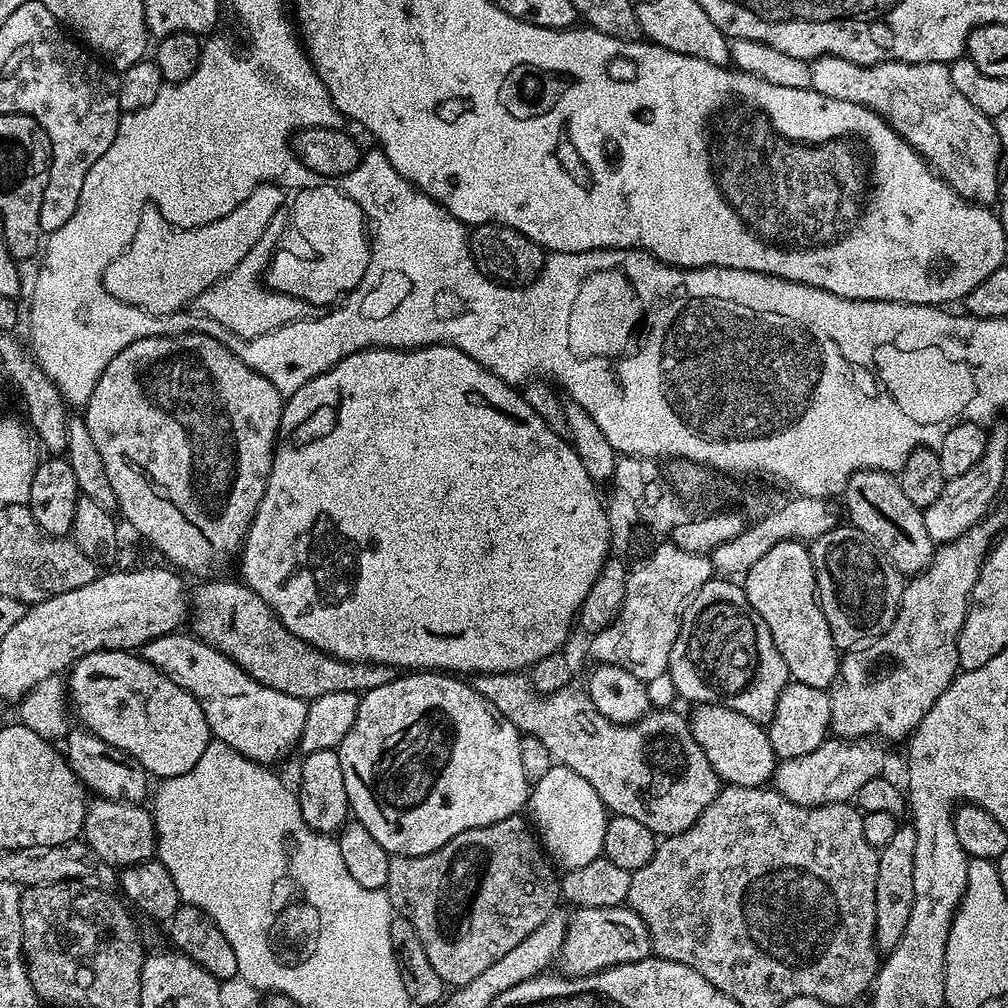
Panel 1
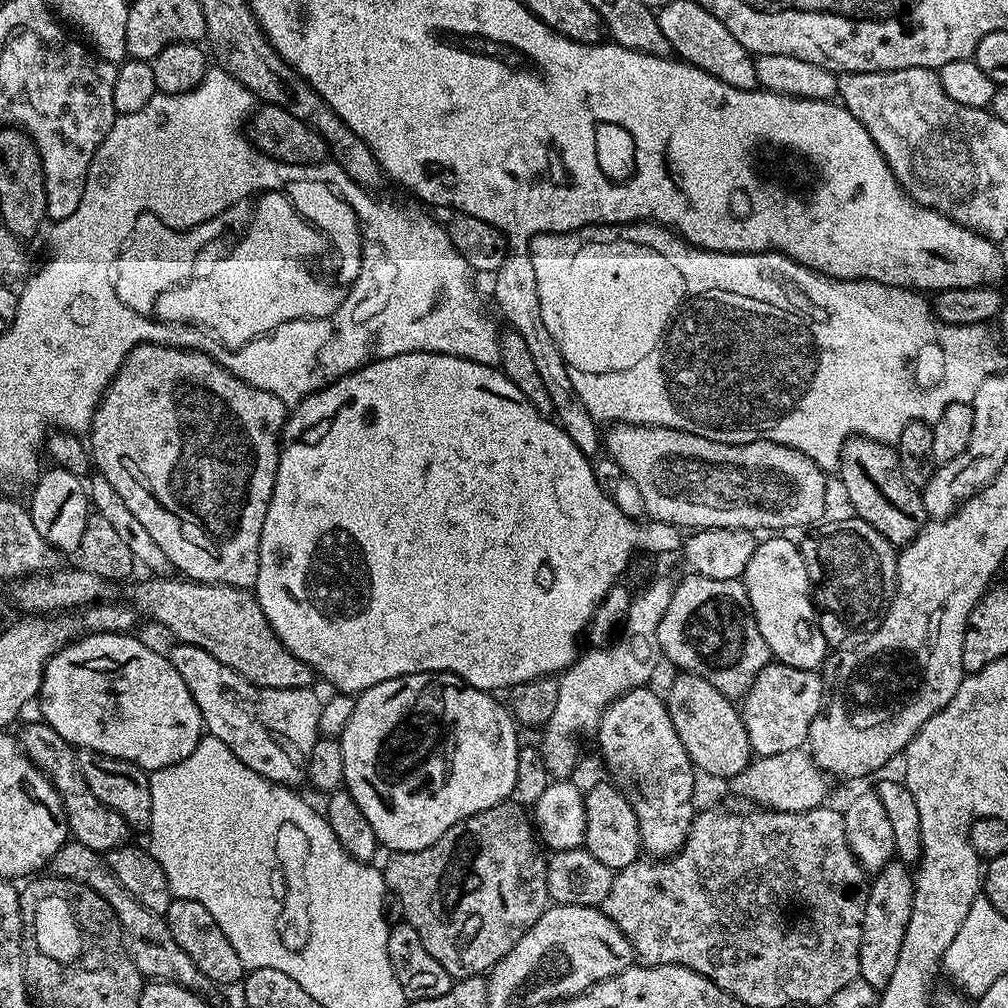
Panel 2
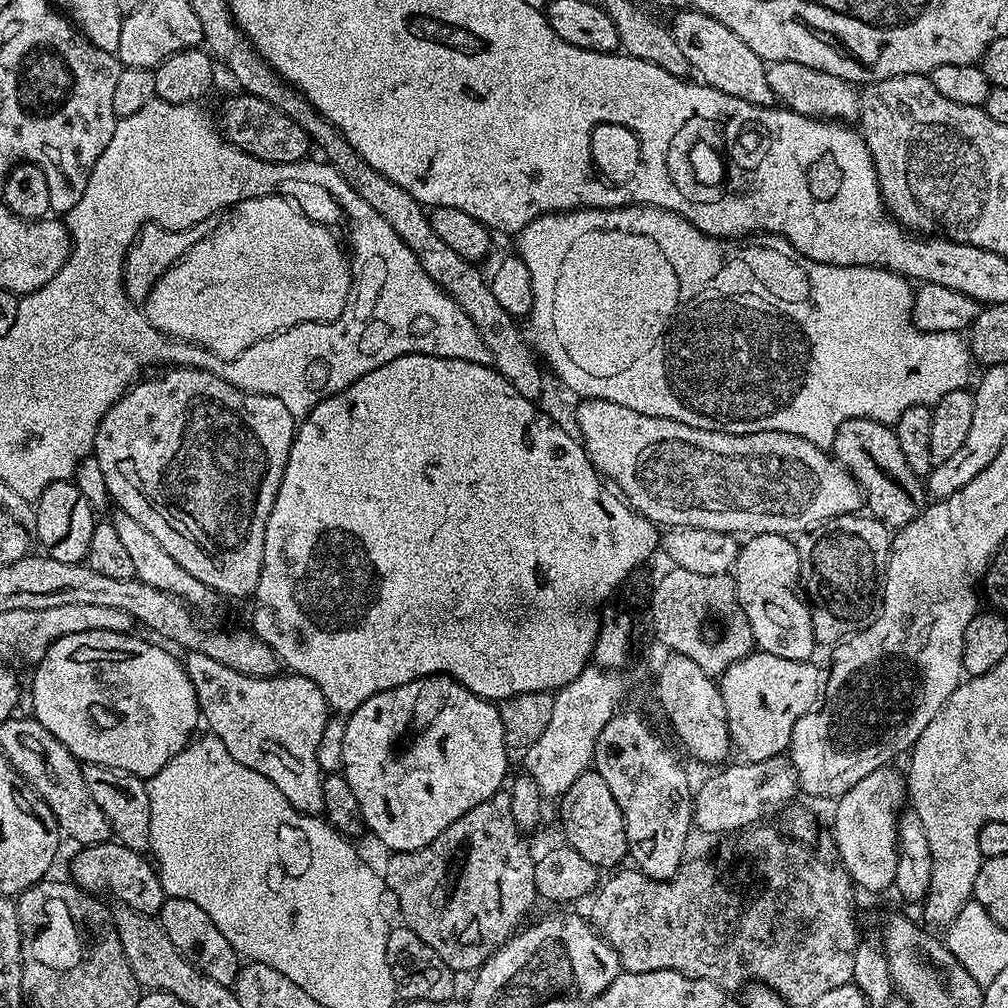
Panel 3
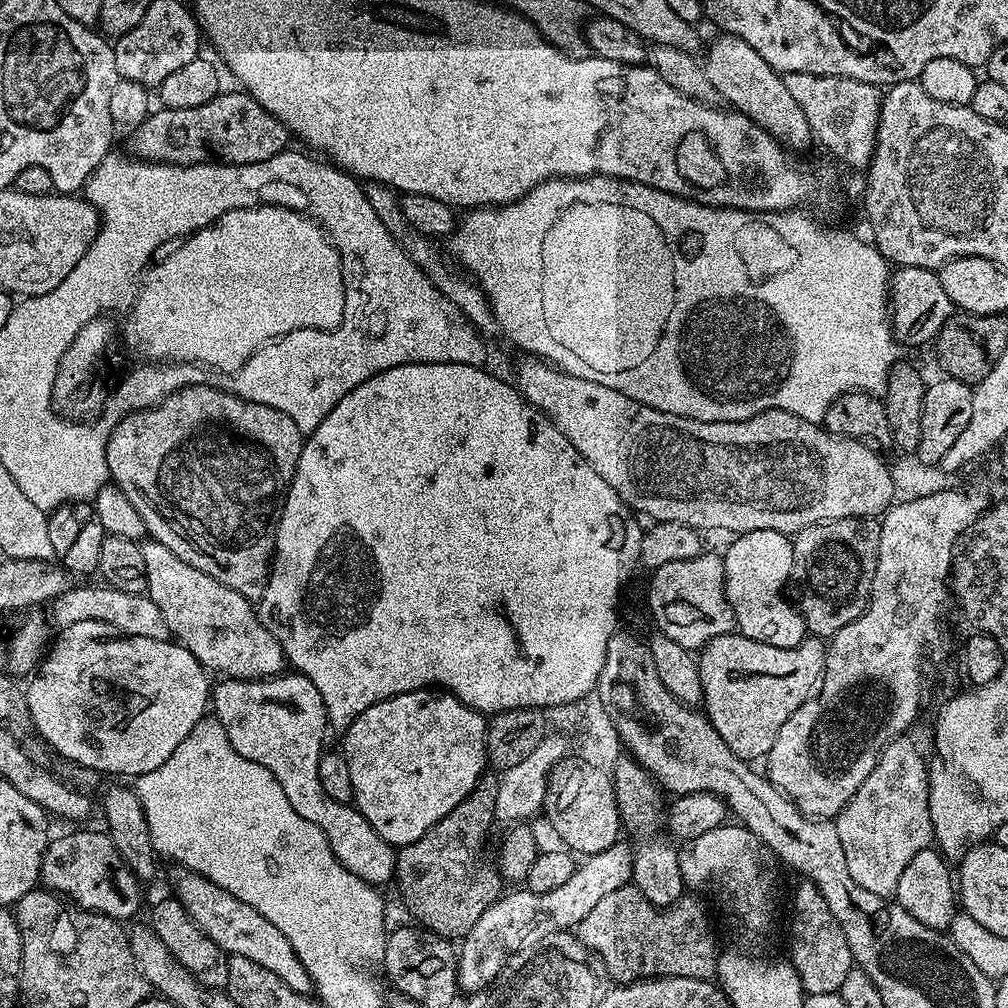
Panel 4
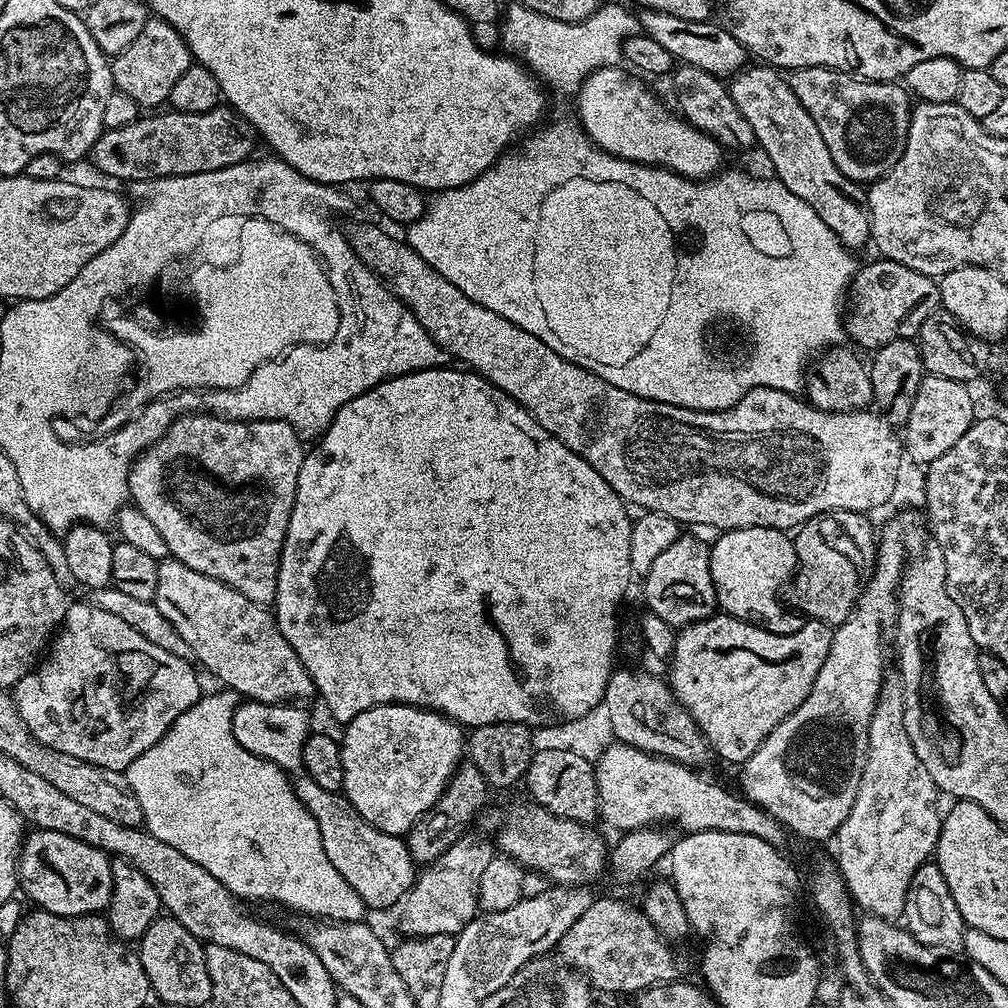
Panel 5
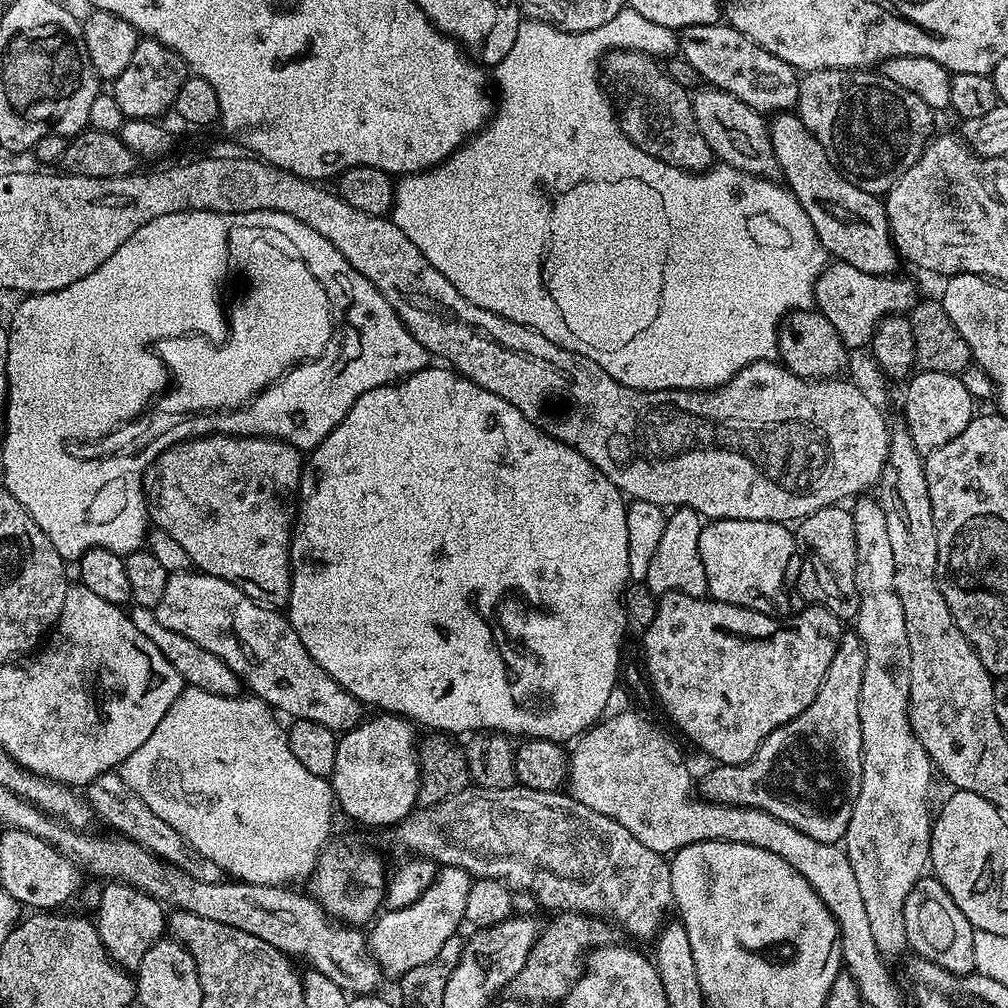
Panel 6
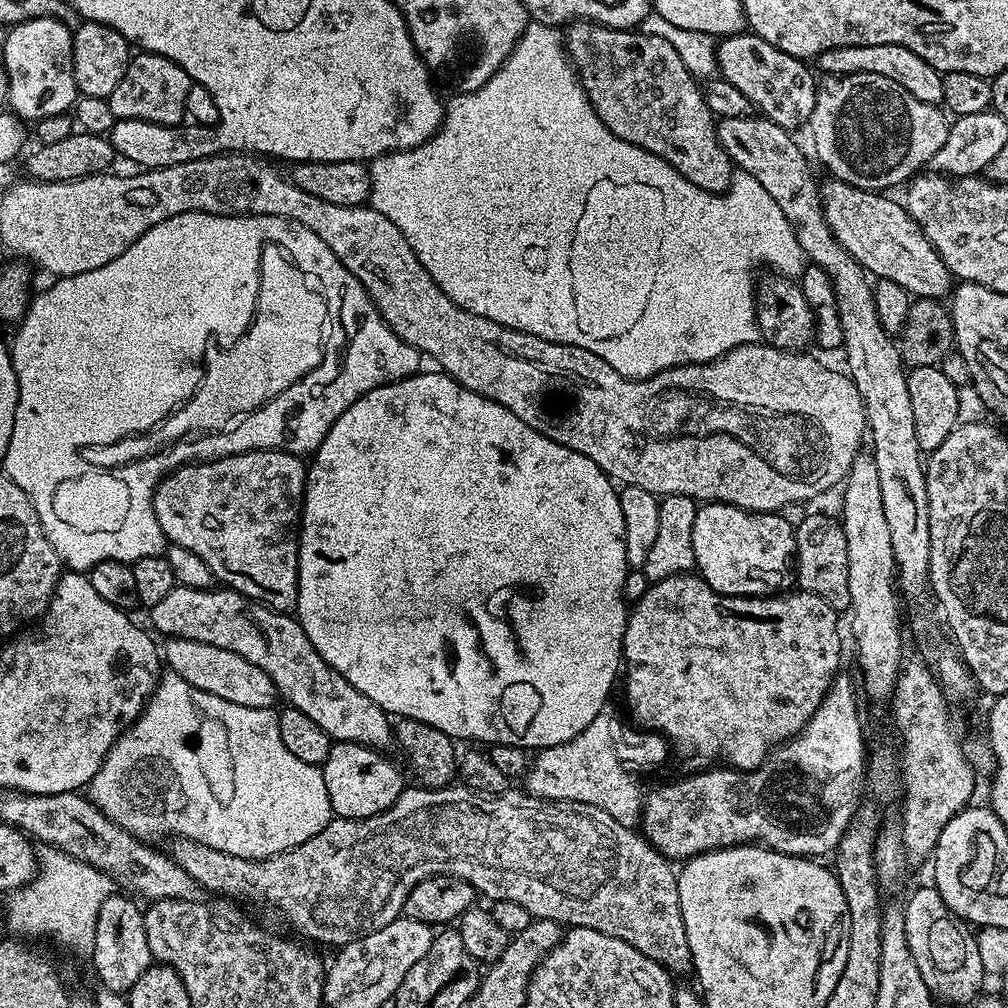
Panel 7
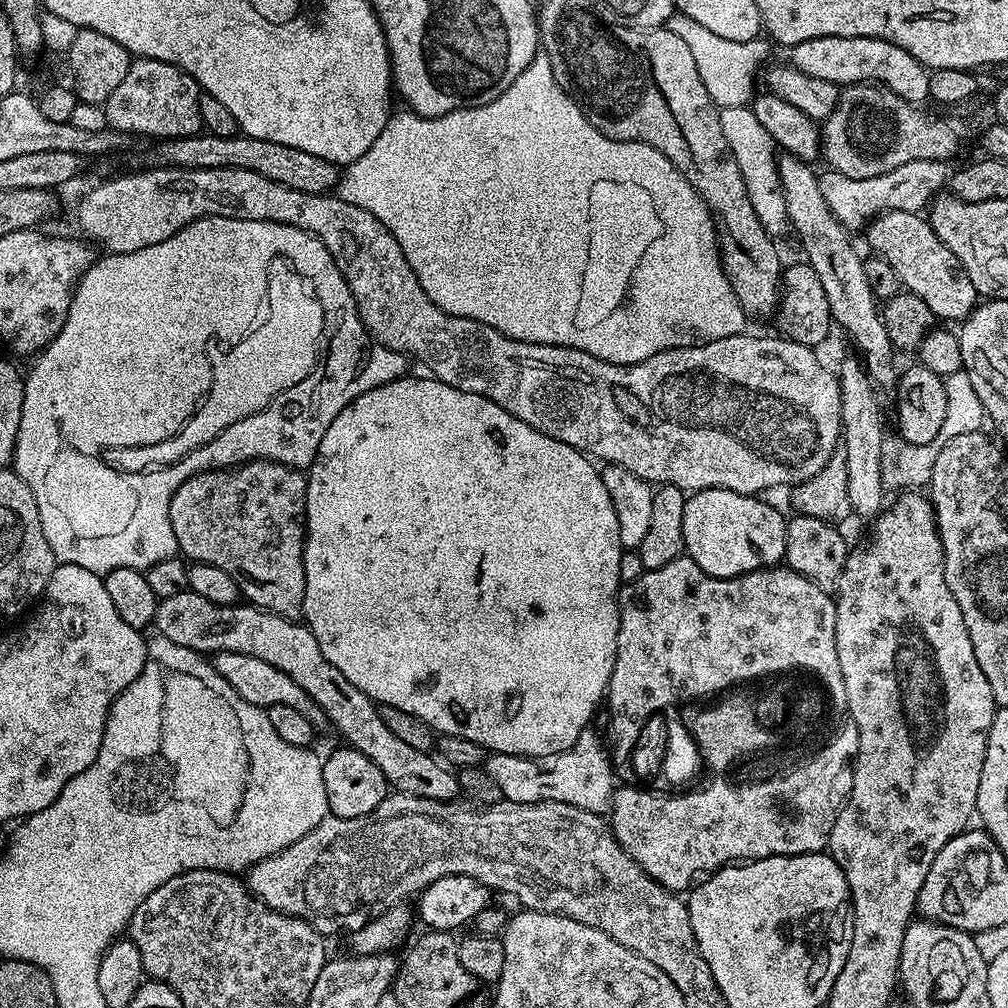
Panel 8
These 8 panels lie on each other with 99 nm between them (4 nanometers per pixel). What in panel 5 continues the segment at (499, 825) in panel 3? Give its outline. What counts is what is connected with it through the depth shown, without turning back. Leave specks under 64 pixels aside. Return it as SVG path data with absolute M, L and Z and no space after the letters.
M461 762L456 767L448 784L444 788L444 793L440 795L440 801L431 812L425 812L420 821L413 826L406 837L406 843L412 859L417 865L427 866L439 858L446 850L450 850L450 846L454 846L454 842L465 835L468 823L475 816L476 811L483 806L488 800L488 792L490 786L486 782L486 778L482 778L482 774L478 770L478 766L474 766L470 762Z

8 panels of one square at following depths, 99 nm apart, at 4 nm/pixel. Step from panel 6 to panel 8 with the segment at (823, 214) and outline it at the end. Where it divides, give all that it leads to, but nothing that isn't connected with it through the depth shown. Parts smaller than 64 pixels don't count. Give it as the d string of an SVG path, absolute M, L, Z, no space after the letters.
M883 212L867 225L867 232L871 251L894 266L894 274L898 274L901 285L918 294L918 298L930 306L933 317L963 322L971 314L978 303L977 290L958 258L954 258L952 251L940 241L931 223L921 213Z

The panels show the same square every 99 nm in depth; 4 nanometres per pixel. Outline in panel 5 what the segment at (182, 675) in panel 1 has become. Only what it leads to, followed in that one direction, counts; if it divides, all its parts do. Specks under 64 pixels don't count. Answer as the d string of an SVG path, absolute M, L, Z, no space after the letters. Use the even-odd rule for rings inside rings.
M248 700L236 705L232 719L234 738L248 752L270 760L284 772L292 774L294 770L303 769L303 744L310 735L308 712L304 706L295 703L263 704L257 700ZM300 774L298 776L294 780L296 793L310 810L314 822L318 822L318 834L322 834L322 850L326 854L326 858L330 858L330 866L334 866L334 870L338 870L338 874L342 874L342 878L346 878L346 882L350 882L350 886L356 891L358 898L362 898L365 909L388 908L391 904L396 903L399 905L411 892L418 875L418 865L412 859L407 843L399 836L386 834L382 830L370 826L370 822L366 822L366 818L362 818L358 814L358 810L354 810L352 803L339 791L327 792L308 775Z

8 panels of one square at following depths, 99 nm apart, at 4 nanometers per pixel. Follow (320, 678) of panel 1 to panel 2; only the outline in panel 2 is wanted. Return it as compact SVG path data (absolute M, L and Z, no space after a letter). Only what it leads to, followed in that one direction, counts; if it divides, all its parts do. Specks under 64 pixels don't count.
M148 578L140 580L132 588L130 603L141 617L149 616L156 624L161 624L173 637L173 641L198 646L206 650L222 666L230 666L242 678L259 688L312 688L314 673L306 662L294 658L290 650L278 638L278 634L270 626L266 614L262 614L262 606L255 595L247 588L235 588L229 584L200 584L197 580L187 578Z

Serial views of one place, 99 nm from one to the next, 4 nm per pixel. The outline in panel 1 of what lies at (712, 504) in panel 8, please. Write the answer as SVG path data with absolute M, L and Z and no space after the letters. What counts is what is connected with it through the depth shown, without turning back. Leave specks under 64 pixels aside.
M783 540L778 542L778 546L770 546L770 550L766 550L766 554L762 554L762 558L758 558L758 562L754 562L754 566L750 566L750 570L744 573L742 587L750 606L754 606L762 622L766 622L770 630L770 638L774 646L778 646L778 654L782 654L782 662L786 662L789 677L798 684L831 689L837 679L842 656L818 603L816 575L808 553L808 544L798 540Z

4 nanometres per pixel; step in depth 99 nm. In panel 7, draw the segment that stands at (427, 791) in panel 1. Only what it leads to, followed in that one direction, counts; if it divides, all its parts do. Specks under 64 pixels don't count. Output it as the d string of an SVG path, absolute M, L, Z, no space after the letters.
M333 743L323 762L326 794L330 794L333 813L342 820L361 820L382 814L401 794L406 781L404 776L387 760L383 751L361 744Z

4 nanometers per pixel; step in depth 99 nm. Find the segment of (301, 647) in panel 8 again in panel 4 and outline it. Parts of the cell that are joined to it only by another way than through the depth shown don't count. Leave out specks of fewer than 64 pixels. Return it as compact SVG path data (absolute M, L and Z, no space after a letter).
M151 538L140 544L146 566L146 595L162 610L168 631L194 658L198 658L209 673L221 672L221 677L233 680L263 680L285 671L284 651L266 630L253 601L247 600L238 590L222 586L210 574L202 574L190 562L182 562L170 546Z

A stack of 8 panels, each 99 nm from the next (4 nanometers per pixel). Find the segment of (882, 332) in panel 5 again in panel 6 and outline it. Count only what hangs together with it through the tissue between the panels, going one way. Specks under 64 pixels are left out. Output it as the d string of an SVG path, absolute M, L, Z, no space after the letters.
M843 262L825 264L816 280L815 307L838 330L849 350L871 345L872 335L880 320L886 316L908 314L918 302L916 284L901 274L875 276Z

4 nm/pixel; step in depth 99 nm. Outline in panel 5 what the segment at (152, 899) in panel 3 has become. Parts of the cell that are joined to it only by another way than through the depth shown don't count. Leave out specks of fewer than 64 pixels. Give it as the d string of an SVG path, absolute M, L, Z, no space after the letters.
M37 828L25 835L20 846L18 884L37 909L59 916L86 916L100 914L112 900L114 878L112 860L108 853L94 846L86 846L70 834L58 834L58 830Z

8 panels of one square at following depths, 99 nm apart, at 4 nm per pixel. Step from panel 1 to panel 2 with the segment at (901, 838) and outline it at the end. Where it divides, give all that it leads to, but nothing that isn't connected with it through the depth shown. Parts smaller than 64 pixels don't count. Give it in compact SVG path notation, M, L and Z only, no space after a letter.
M896 858L875 873L871 881L866 898L866 914L862 918L862 942L858 950L858 966L859 979L865 980L877 990L883 990L887 986L890 977L894 975L894 966L898 966L898 954L906 938L906 926L910 926L915 889L913 869Z

